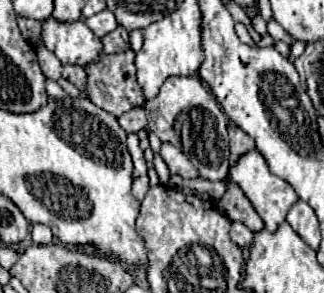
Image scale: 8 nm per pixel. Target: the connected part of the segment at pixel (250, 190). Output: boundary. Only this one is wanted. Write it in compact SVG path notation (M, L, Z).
M252 150L252 152L244 154L244 156L238 160L238 164L236 164L234 168L230 168L230 176L232 176L232 180L244 190L244 194L248 196L248 200L250 200L252 206L256 208L258 216L264 220L266 230L270 230L270 232L278 230L278 226L286 220L288 210L290 210L290 208L296 204L296 200L298 200L298 194L294 192L294 188L292 188L286 180L282 180L282 178L278 178L278 176L274 176L274 174L270 172L268 162L264 160L264 156L262 156L258 150Z

